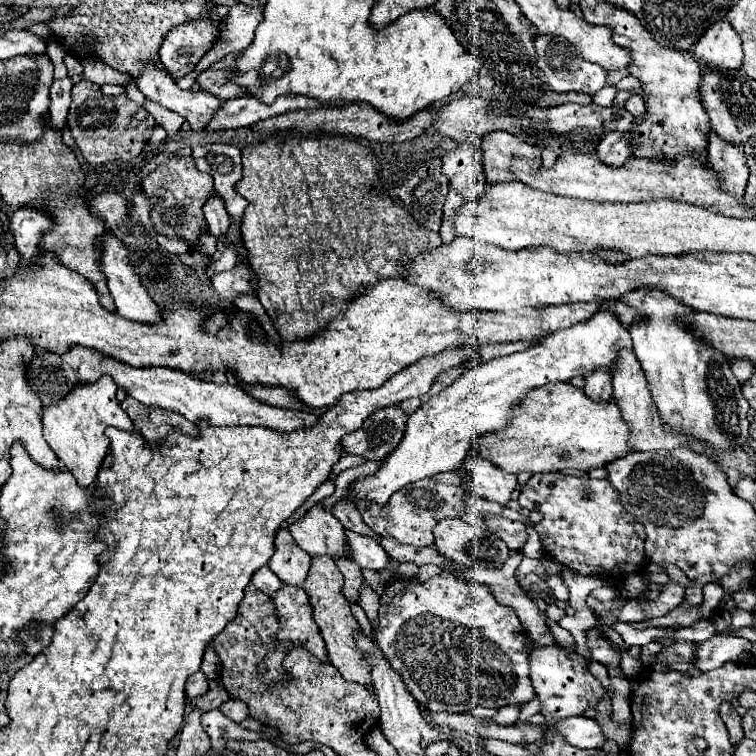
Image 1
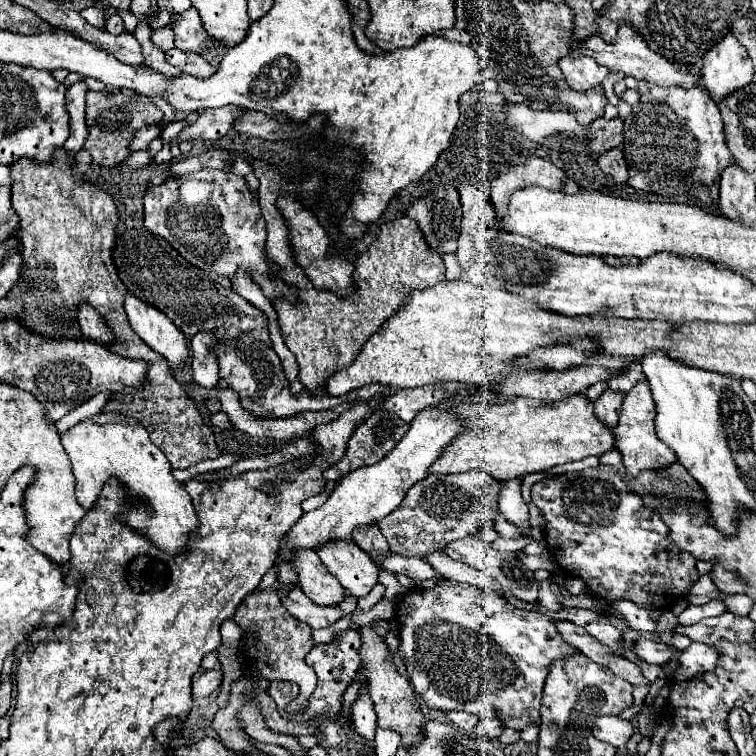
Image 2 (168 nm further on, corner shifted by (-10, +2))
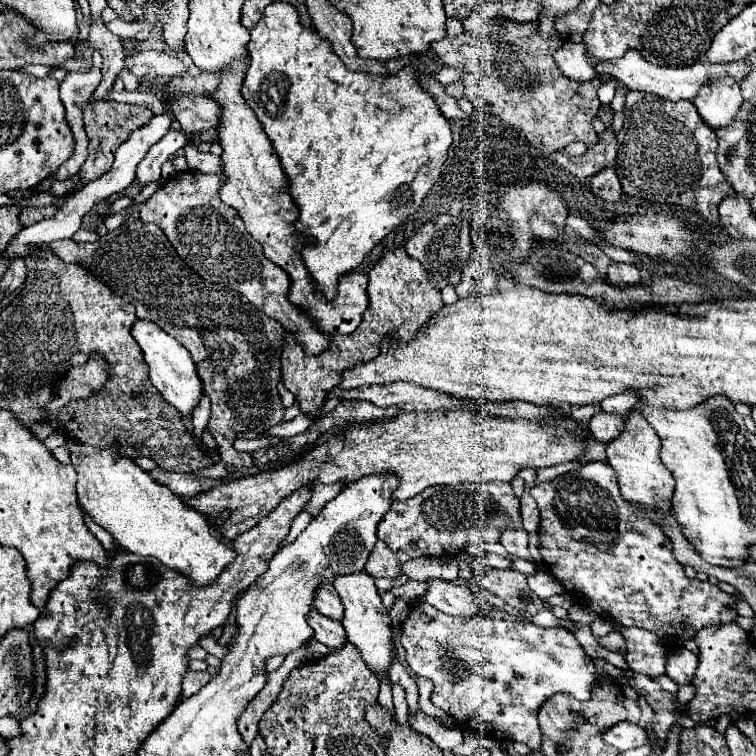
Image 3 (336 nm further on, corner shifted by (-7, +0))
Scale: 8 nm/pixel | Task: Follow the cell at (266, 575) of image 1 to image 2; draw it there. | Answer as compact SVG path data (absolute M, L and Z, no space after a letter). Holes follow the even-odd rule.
M294 588L294 594L286 594L284 608L294 618L306 622L312 628L326 628L336 620L352 614L356 610L356 600L352 596L346 596L346 600L336 606L318 606L308 596L304 596L300 588Z

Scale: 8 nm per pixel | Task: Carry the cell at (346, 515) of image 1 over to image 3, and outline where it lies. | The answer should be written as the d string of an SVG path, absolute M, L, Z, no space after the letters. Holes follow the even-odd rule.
M377 542L367 558L365 564L365 572L369 572L373 578L397 578L399 576L399 562L395 558L395 554L387 548L385 542Z

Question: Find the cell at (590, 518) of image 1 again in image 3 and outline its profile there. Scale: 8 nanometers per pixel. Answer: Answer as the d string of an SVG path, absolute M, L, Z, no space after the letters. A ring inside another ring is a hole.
M589 462L575 472L557 476L555 480L535 484L529 494L535 498L541 512L539 550L547 570L565 586L567 594L581 606L599 612L601 618L637 626L655 632L667 646L675 646L695 636L695 632L709 624L725 624L737 618L735 598L725 594L718 585L687 578L685 566L675 560L673 544L663 534L647 512L647 506L629 502L621 496L617 486L617 472L607 462Z

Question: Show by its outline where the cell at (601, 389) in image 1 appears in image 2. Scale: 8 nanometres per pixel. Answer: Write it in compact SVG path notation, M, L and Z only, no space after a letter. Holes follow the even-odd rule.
M606 390L596 402L594 402L594 414L596 418L606 424L608 428L614 428L618 422L618 414L622 408L622 394Z

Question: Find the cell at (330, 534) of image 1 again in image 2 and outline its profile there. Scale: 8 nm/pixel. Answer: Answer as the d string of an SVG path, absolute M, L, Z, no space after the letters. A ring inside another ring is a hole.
M328 542L318 548L322 564L332 572L344 590L356 598L366 596L378 582L378 564L352 542Z

